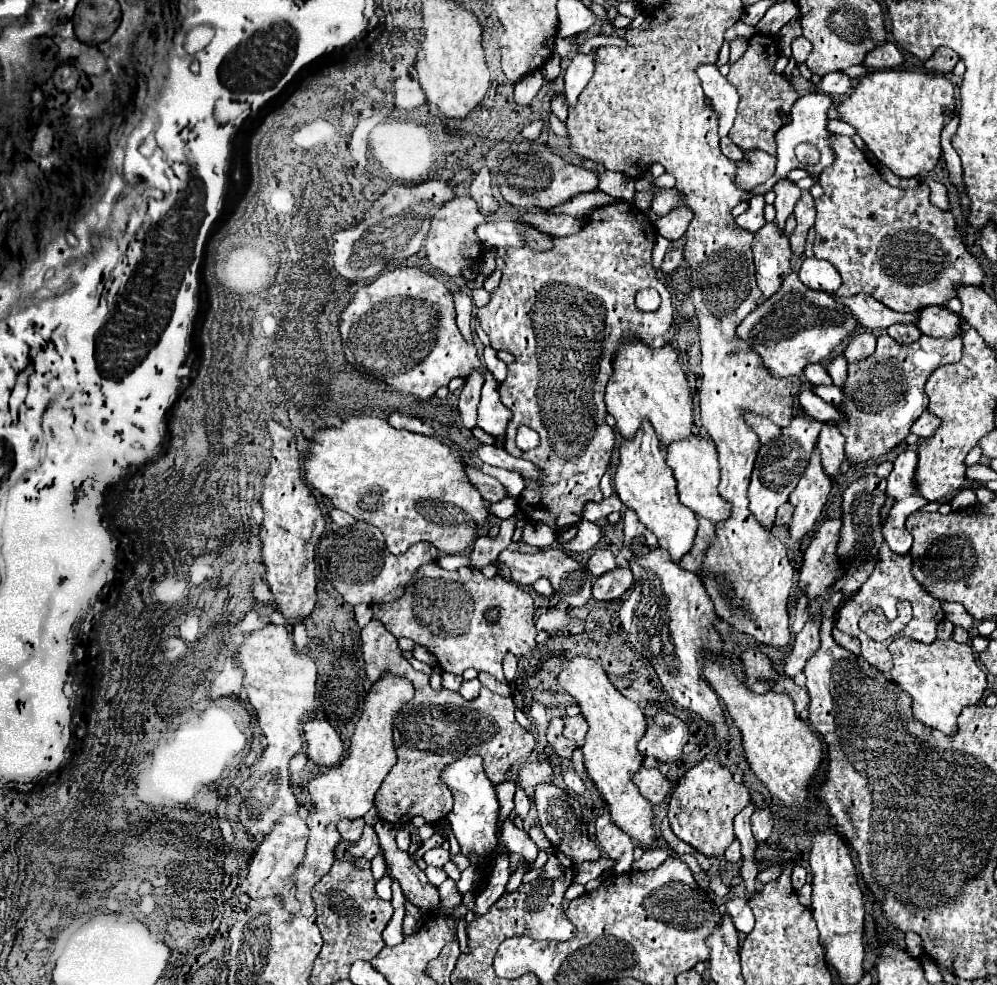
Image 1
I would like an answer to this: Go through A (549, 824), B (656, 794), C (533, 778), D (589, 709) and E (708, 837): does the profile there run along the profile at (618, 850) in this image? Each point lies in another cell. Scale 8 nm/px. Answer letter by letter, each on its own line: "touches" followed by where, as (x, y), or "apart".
A: touches (598, 845)
B: apart
C: apart
D: touches (618, 827)
E: apart

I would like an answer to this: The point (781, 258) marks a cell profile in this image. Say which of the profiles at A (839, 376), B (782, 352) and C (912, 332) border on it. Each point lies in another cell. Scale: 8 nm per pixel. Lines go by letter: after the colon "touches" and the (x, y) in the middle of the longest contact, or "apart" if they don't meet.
A: apart
B: touches (779, 287)
C: apart

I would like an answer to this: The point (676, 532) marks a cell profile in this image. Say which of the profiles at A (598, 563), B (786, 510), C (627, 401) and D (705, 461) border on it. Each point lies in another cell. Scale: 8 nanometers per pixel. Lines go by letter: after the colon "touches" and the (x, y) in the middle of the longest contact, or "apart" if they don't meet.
A: apart
B: apart
C: touches (654, 432)
D: touches (676, 485)

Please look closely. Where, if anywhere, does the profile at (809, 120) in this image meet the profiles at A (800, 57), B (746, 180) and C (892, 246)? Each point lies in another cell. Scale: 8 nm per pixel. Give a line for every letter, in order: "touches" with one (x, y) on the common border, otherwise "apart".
A: apart
B: touches (775, 169)
C: touches (834, 155)

